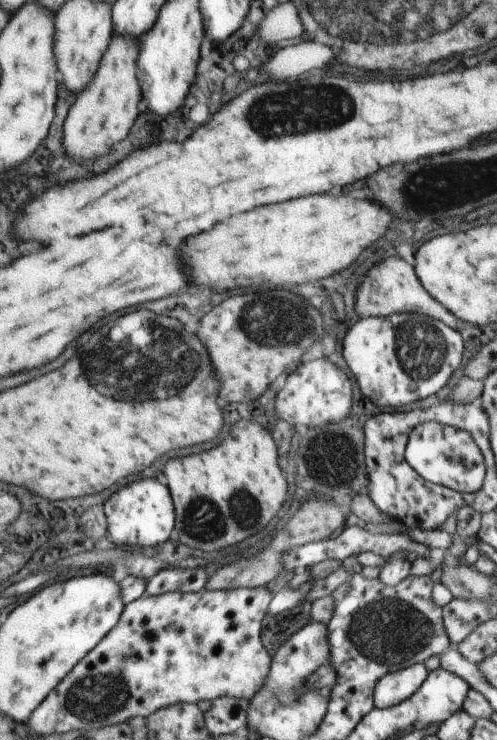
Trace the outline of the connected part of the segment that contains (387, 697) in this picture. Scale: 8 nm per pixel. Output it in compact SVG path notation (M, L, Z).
M413 664L407 668L388 672L376 683L372 701L377 709L384 709L407 700L415 694L428 676L424 664Z

